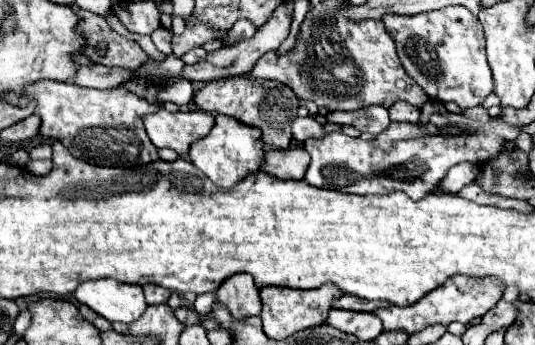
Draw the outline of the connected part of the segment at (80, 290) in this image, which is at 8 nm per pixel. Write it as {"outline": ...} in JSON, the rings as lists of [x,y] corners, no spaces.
{"outline":[[[111,278],[87,280],[77,286],[75,298],[109,322],[135,322],[147,308],[139,284],[123,284]]]}

